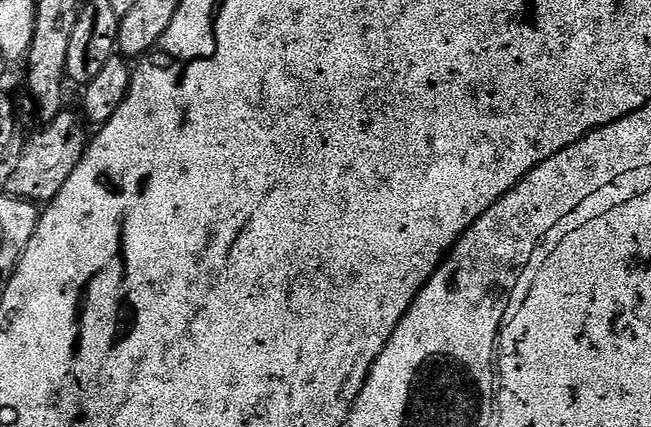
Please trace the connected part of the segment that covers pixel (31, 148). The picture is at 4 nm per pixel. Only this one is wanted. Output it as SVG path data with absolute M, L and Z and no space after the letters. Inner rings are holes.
M61 112L59 118L44 126L25 146L24 153L17 158L16 169L8 180L7 191L11 195L29 202L51 202L60 193L70 174L80 165L86 151L84 128L80 125L81 117L71 116L70 112Z

